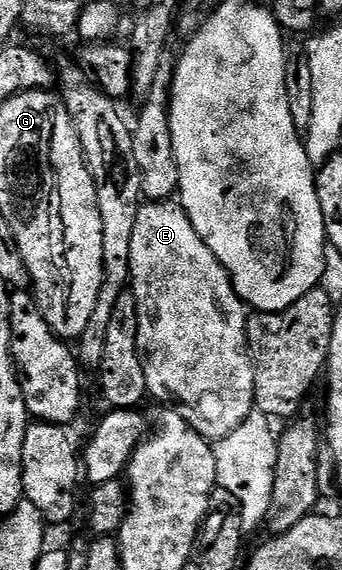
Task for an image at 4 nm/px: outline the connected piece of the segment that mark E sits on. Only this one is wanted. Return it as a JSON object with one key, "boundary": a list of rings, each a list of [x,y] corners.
{"boundary":[[[142,203],[131,234],[129,279],[139,305],[147,386],[174,396],[187,413],[191,427],[206,440],[216,442],[227,438],[255,408],[255,372],[247,335],[247,305],[233,288],[228,270],[193,229],[191,218],[180,203]]]}

